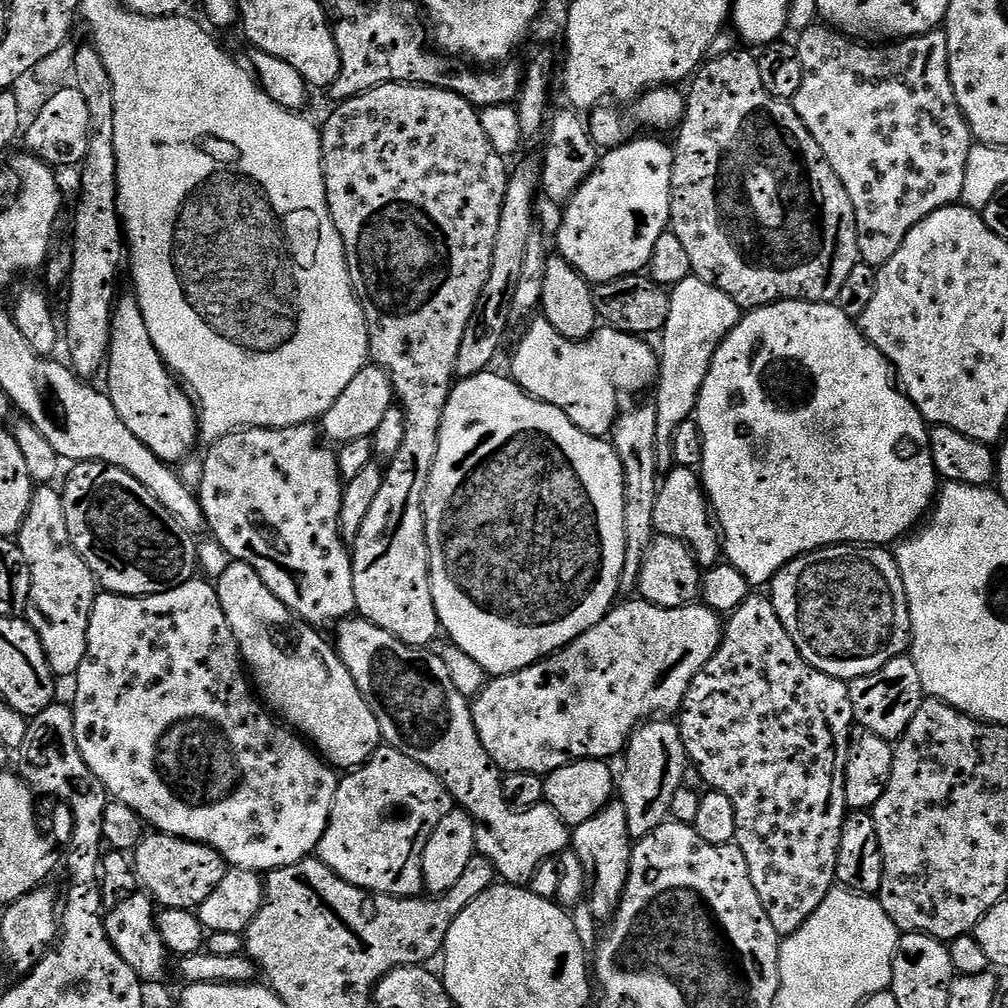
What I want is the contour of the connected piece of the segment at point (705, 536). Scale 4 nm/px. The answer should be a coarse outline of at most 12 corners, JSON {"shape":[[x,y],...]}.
{"shape":[[697,469],[663,477],[654,526],[683,540],[701,569],[722,537]]}

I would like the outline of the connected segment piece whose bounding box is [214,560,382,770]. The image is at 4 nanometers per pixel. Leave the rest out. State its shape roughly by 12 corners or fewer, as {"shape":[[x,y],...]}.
{"shape":[[233,560],[214,583],[263,703],[333,769],[380,727],[335,647]]}

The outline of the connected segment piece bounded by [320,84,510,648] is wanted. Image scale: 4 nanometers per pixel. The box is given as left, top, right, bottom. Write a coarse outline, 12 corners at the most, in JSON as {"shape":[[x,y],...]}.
{"shape":[[466,98],[322,124],[330,218],[406,438],[356,612],[441,635],[424,491],[510,164]]}

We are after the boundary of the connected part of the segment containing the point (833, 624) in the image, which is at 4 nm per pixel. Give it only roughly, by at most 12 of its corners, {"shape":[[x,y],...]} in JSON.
{"shape":[[835,544],[772,579],[800,657],[851,682],[909,651],[887,547]]}

